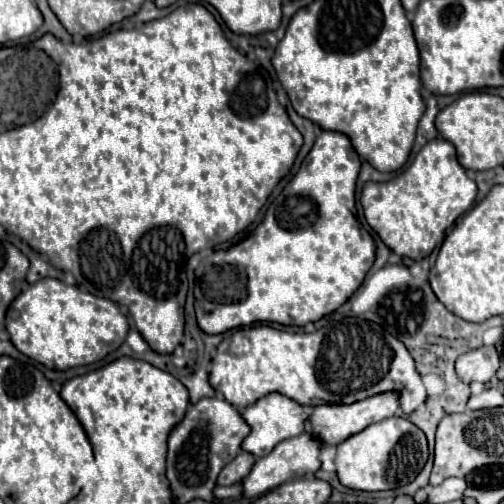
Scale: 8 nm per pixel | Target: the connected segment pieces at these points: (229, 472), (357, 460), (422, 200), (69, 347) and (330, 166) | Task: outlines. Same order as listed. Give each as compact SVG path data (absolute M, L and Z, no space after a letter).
M241 450L219 474L219 480L217 484L221 486L231 486L235 482L239 482L241 478L245 478L245 474L249 474L249 470L253 468L253 454L245 454L245 450Z
M385 418L337 444L335 466L343 486L353 490L395 490L415 480L429 458L425 434L405 418Z
M435 138L419 150L411 166L399 176L387 182L367 182L361 192L361 206L367 224L393 254L423 260L443 242L447 228L471 208L475 194L477 186L457 162L453 144Z
M43 278L29 286L7 310L7 332L13 346L51 370L67 370L105 358L123 344L127 330L127 318L115 302L79 292L55 278Z
M325 130L315 140L303 166L283 192L269 204L257 228L229 250L215 250L205 256L195 270L195 314L197 324L207 334L221 334L253 322L279 322L305 326L335 312L361 286L375 260L375 242L355 218L355 182L361 160L349 138L341 132Z

